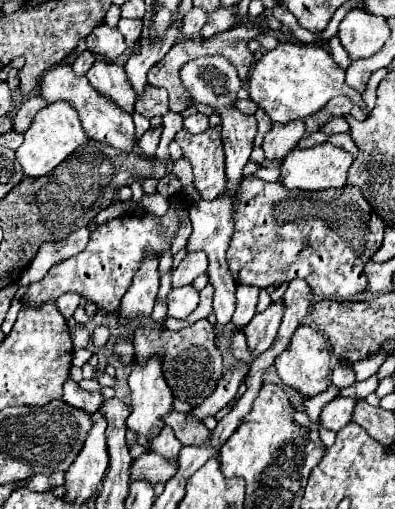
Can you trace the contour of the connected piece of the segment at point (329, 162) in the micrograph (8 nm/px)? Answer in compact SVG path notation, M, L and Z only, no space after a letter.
M322 143L306 149L294 149L282 163L280 183L286 189L300 189L300 191L322 191L330 187L344 187L348 177L348 167L352 165L352 155L334 147L332 143Z

